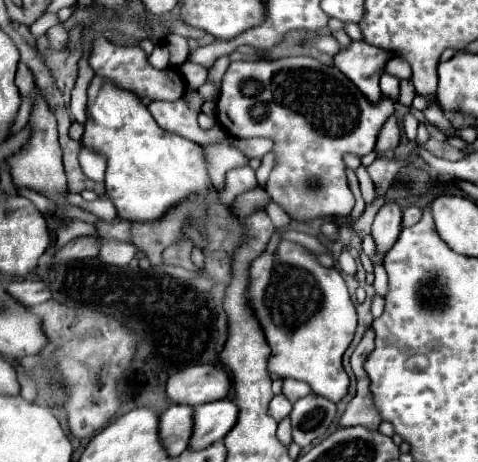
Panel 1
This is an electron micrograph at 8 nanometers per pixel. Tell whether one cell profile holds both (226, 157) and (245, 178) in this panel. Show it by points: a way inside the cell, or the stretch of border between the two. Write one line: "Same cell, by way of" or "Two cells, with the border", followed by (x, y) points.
Two cells, with the border (219, 190), (225, 184), (226, 174), (230, 172), (231, 169), (237, 169), (237, 167), (243, 167), (243, 165), (249, 164)

